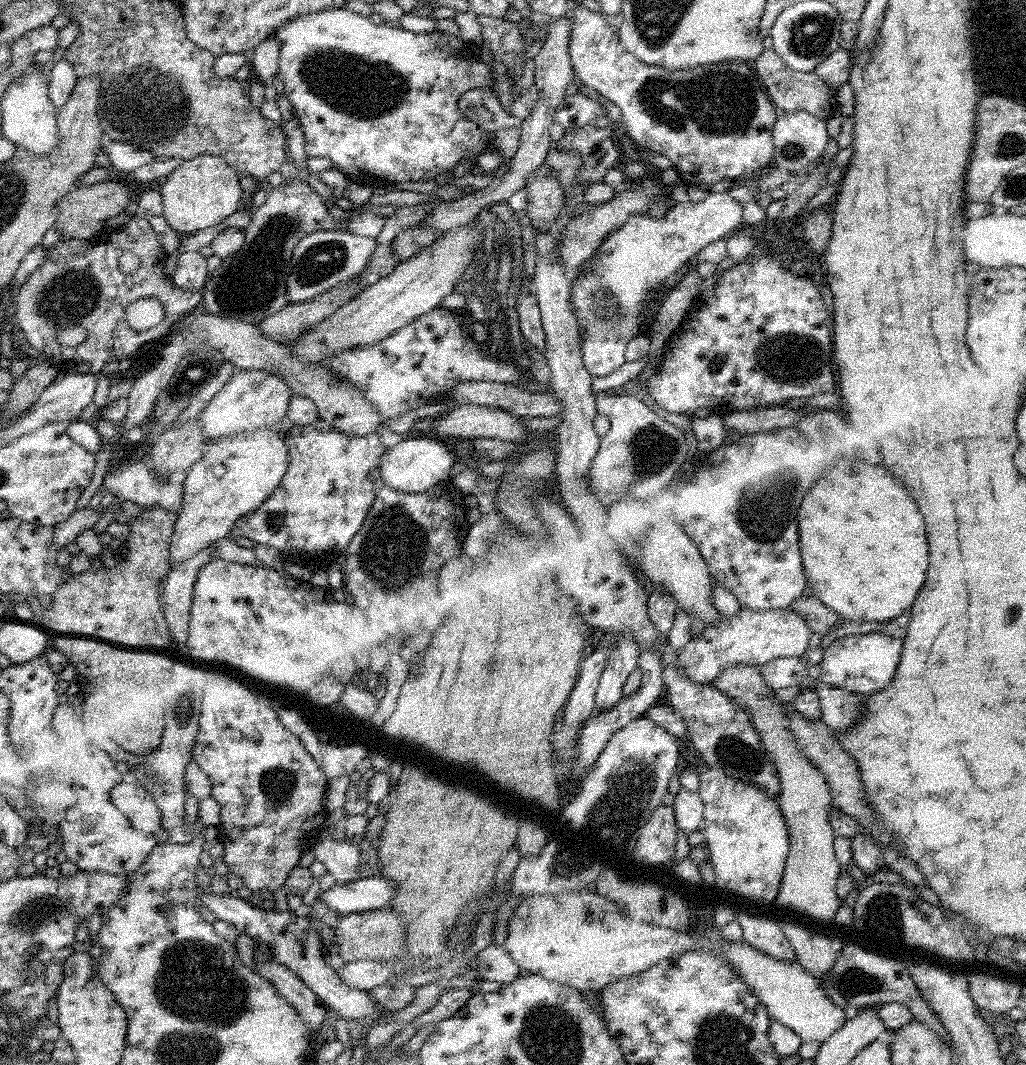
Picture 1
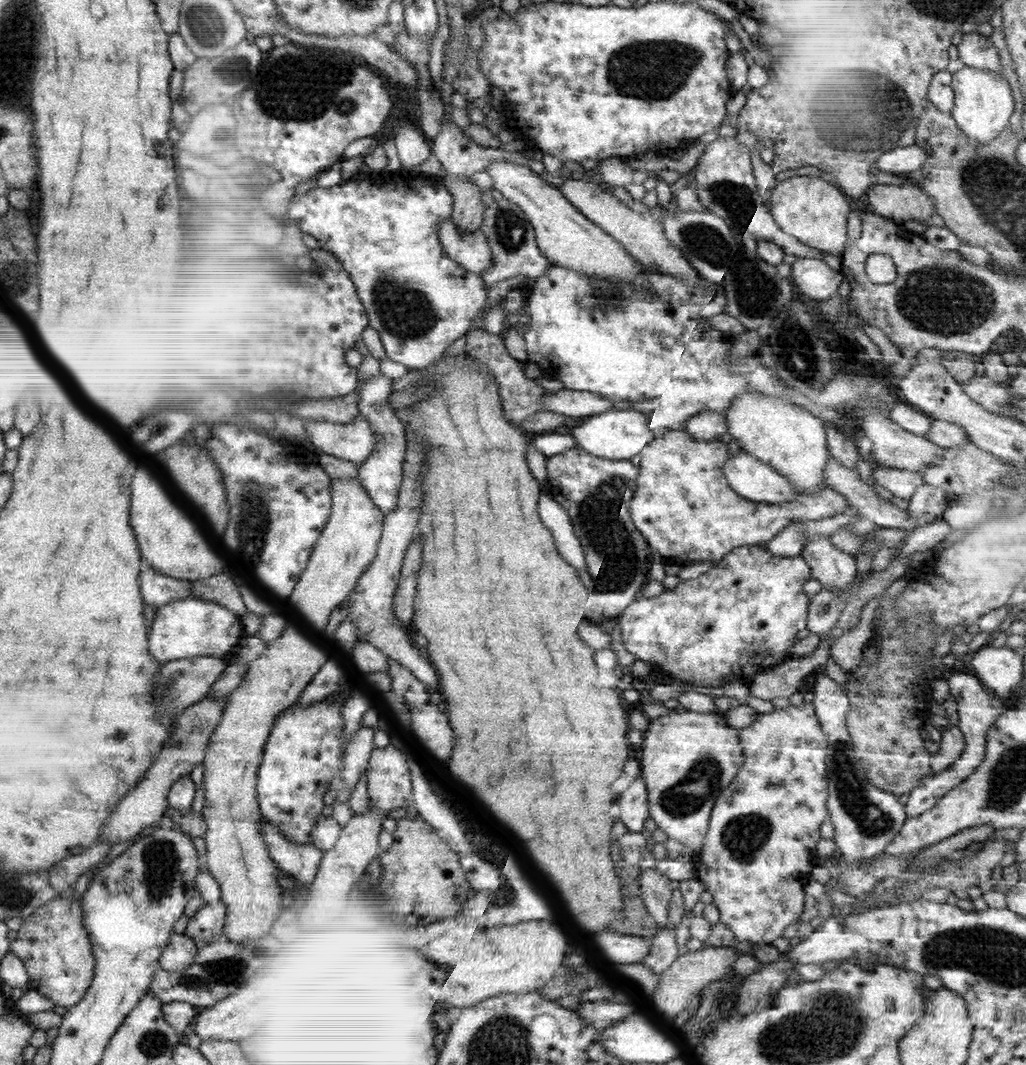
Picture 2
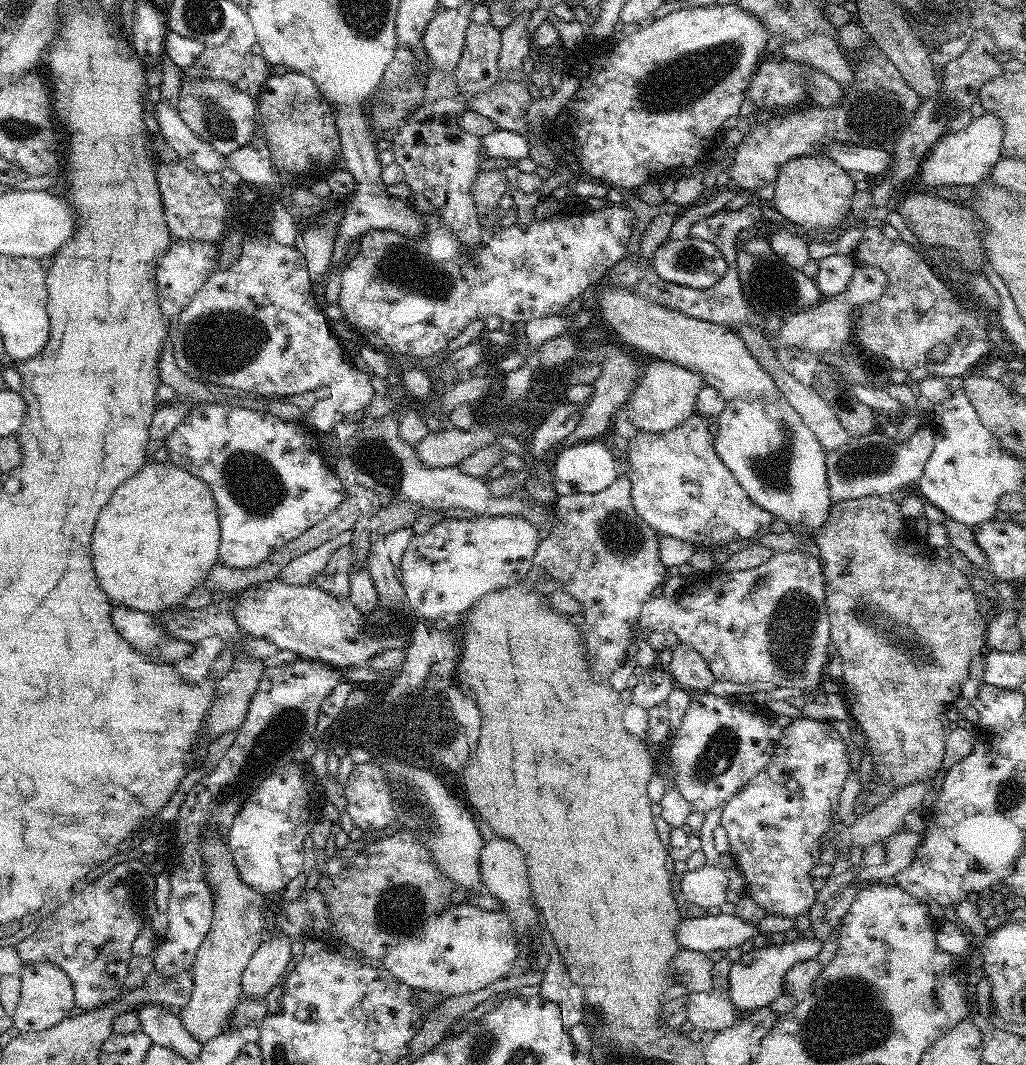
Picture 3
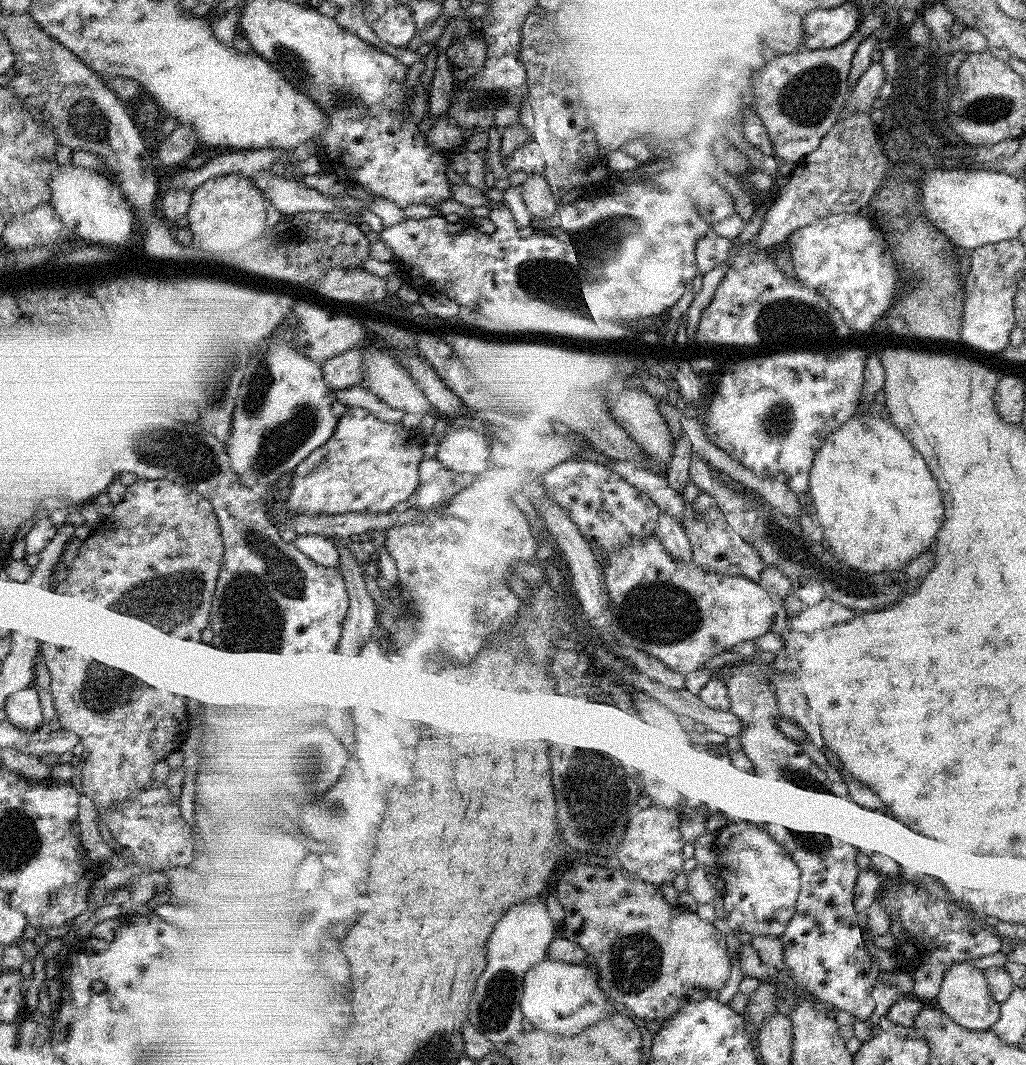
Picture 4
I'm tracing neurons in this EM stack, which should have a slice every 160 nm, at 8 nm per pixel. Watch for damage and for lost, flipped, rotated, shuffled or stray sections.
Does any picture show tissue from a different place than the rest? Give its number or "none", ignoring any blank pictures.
none

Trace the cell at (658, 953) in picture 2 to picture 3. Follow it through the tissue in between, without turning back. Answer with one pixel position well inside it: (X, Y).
(706, 888)

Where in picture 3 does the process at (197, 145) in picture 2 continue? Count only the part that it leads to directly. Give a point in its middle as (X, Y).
(220, 114)

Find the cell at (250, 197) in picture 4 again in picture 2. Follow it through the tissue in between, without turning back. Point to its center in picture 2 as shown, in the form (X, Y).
(813, 212)

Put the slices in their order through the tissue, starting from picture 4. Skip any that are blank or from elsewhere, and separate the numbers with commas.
4, 3, 1, 2

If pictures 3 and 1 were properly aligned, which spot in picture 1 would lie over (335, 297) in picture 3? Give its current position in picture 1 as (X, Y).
(686, 291)

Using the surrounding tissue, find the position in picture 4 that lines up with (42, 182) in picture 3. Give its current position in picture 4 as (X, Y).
(979, 161)

